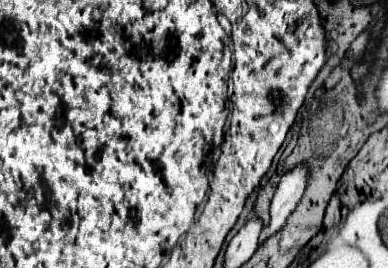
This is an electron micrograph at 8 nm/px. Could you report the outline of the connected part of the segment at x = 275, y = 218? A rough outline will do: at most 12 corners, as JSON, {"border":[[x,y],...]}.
{"border":[[302,164],[282,174],[270,204],[270,224],[260,244],[292,214],[308,184],[310,168]]}

